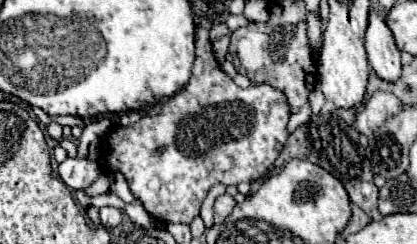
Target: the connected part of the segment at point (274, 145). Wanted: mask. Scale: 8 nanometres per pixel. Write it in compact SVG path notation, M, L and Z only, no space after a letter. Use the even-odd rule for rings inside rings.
M194 16L194 22L196 22L196 60L190 82L162 104L160 114L142 116L132 126L118 126L110 130L104 140L102 162L106 170L120 172L128 180L132 194L144 204L146 212L166 224L168 222L190 224L200 214L200 204L216 182L228 186L228 184L252 182L254 178L258 178L262 172L266 172L266 168L274 164L284 142L288 140L286 124L290 118L290 110L286 96L280 90L274 90L272 86L266 84L254 84L248 88L236 86L234 80L220 70L212 54L208 28L204 26L202 18ZM218 154L226 154L228 158L234 160L234 166L228 172L216 170L212 160Z

